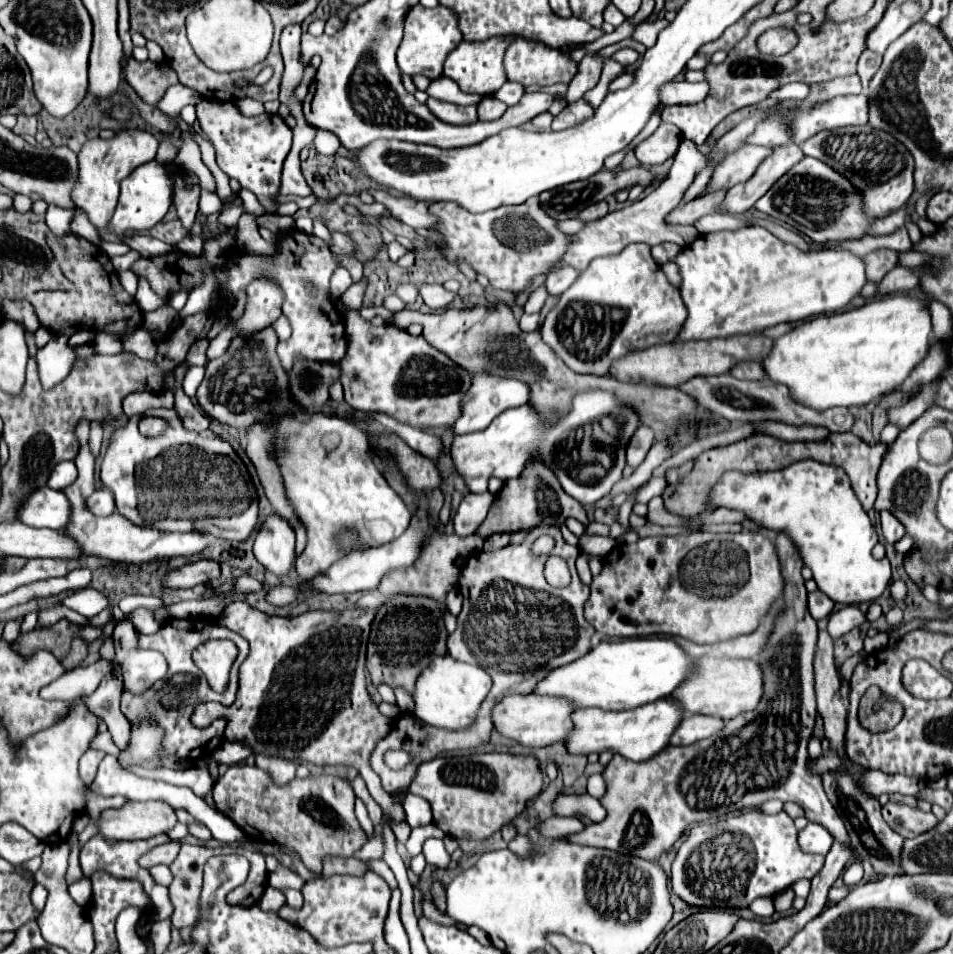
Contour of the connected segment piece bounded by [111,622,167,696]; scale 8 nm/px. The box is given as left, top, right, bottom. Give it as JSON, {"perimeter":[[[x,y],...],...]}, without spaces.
{"perimeter":[[[121,622],[113,632],[115,668],[123,674],[123,686],[131,694],[143,694],[167,674],[167,660],[155,650],[139,648],[139,632],[131,622]]]}

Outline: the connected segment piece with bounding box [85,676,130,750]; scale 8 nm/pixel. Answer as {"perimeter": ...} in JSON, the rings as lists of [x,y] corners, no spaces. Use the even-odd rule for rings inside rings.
{"perimeter":[[[105,676],[103,686],[99,686],[97,692],[87,698],[85,704],[91,706],[91,710],[97,712],[97,716],[101,720],[105,720],[114,743],[120,750],[125,750],[130,736],[130,723],[119,708],[121,690],[123,690],[123,686],[119,682],[117,684],[111,682],[111,686],[107,686],[107,676]]]}

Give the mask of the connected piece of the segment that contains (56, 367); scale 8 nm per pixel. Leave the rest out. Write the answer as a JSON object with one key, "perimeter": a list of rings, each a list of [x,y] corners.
{"perimeter":[[[55,334],[49,340],[49,344],[45,348],[41,348],[35,356],[43,390],[55,388],[63,380],[63,376],[67,376],[73,368],[75,354],[71,352],[67,340],[69,340],[69,336]]]}

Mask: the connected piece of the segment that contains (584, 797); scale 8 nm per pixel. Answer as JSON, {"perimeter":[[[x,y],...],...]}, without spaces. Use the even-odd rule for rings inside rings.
{"perimeter":[[[587,792],[559,794],[553,802],[553,812],[559,816],[585,816],[591,822],[601,822],[605,818],[605,808]]]}

